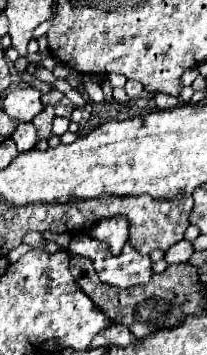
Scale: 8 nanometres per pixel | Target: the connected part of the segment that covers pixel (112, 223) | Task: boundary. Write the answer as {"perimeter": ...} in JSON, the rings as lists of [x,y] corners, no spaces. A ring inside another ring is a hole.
{"perimeter":[[[112,216],[96,222],[88,234],[100,242],[110,244],[112,254],[120,254],[122,246],[128,242],[128,220],[124,216]]]}

